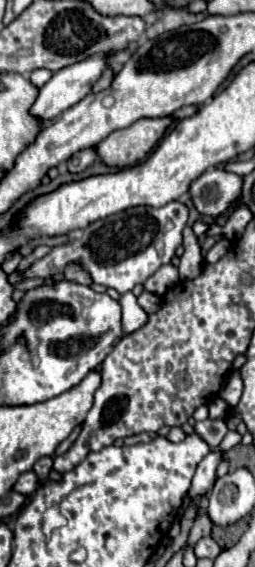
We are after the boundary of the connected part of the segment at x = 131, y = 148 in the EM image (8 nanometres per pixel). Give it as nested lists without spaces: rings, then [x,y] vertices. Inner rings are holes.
[[[170,115],[156,119],[138,119],[130,127],[110,133],[102,143],[98,143],[100,159],[110,167],[130,167],[142,161],[150,149],[158,143],[164,131],[174,119]]]

